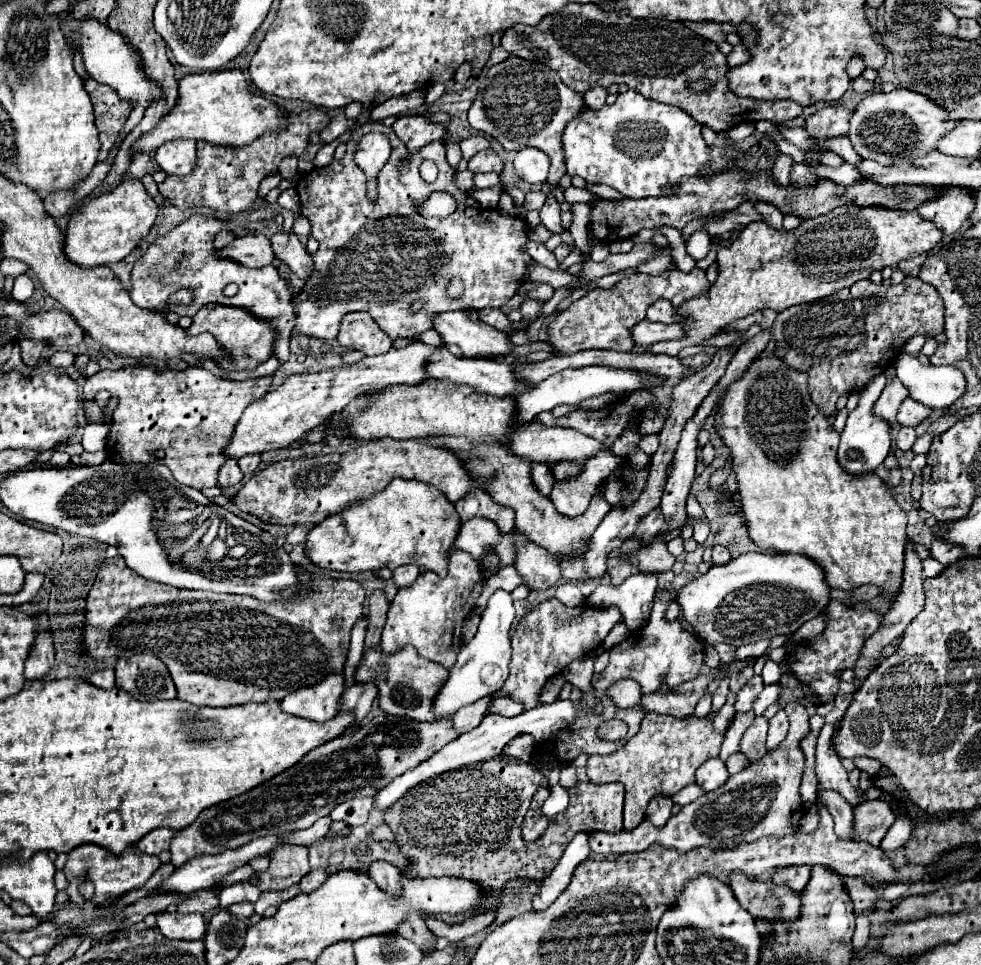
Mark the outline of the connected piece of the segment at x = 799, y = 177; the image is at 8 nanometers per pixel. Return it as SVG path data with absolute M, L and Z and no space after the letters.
M794 164L792 166L792 182L800 184L802 188L808 184L814 184L816 180L818 180L816 174L812 174L812 170L806 164Z

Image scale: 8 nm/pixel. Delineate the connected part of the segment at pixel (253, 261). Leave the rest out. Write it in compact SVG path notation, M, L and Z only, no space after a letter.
M248 234L248 236L236 238L222 250L216 250L216 256L234 260L248 268L262 268L262 266L272 264L272 260L274 260L270 240L262 234Z

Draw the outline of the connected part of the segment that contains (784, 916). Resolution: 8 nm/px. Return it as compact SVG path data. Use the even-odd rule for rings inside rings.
M742 872L730 874L730 888L744 910L762 920L794 922L800 910L800 894L772 882L758 882Z

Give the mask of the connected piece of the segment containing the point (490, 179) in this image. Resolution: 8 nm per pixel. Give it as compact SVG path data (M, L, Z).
M476 174L474 176L474 184L476 188L492 188L494 184L498 184L500 178L496 174Z

